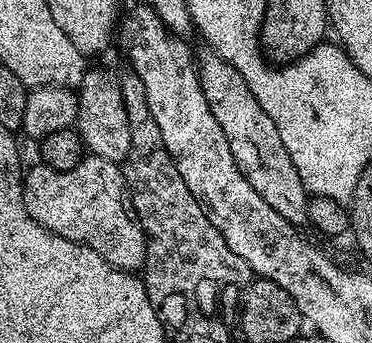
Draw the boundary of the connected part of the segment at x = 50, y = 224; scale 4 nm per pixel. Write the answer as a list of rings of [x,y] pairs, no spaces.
[[[88,154],[68,171],[36,165],[23,176],[23,204],[29,217],[52,235],[101,253],[105,261],[122,271],[135,273],[142,268],[147,238],[131,204],[120,164]]]

